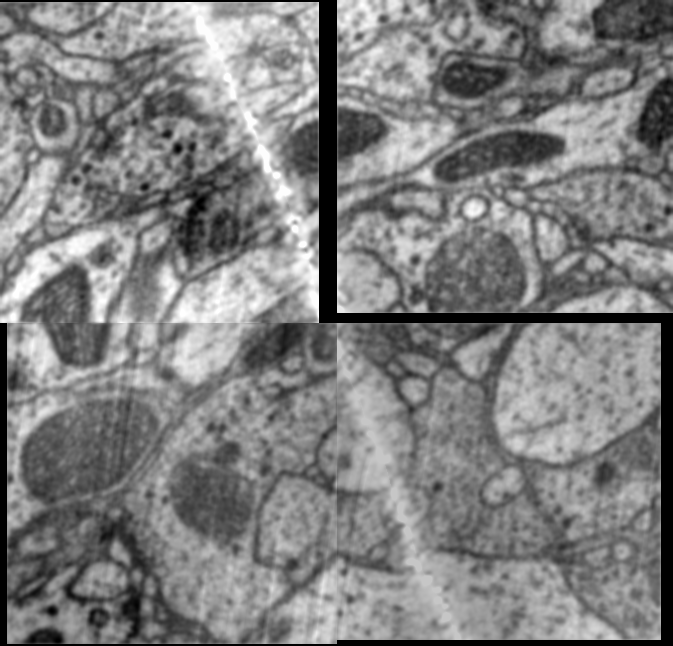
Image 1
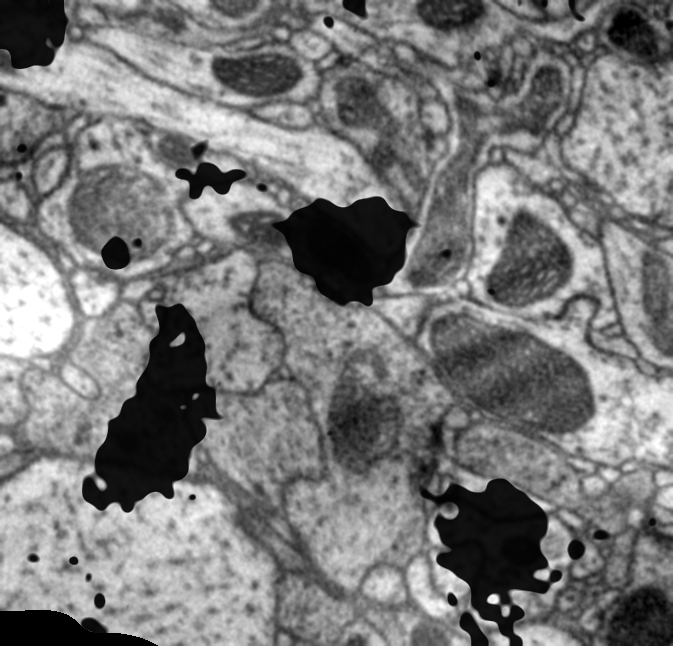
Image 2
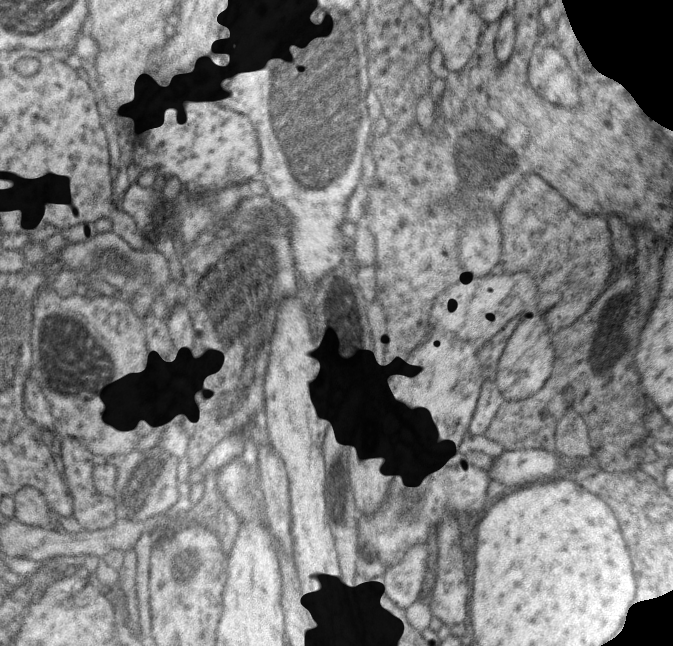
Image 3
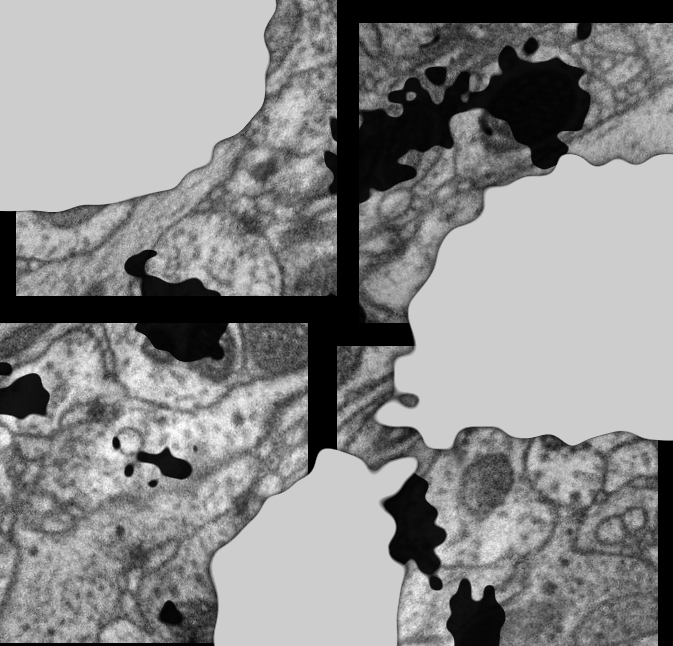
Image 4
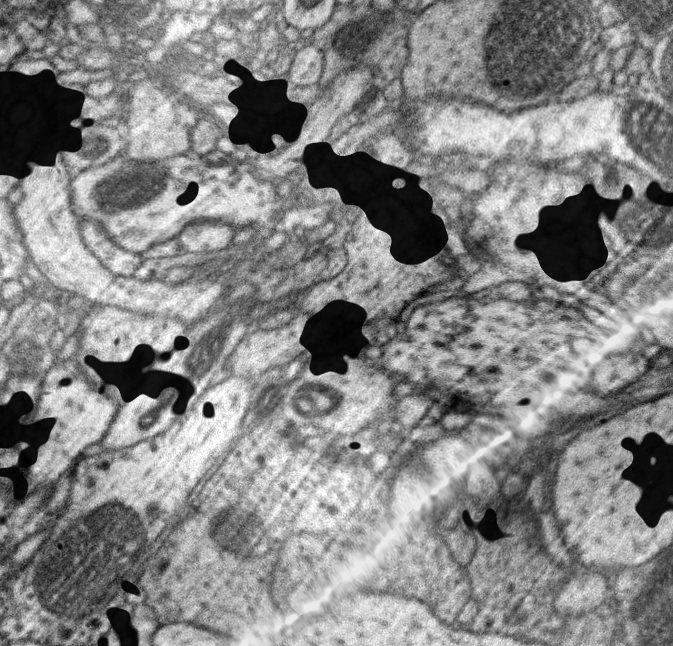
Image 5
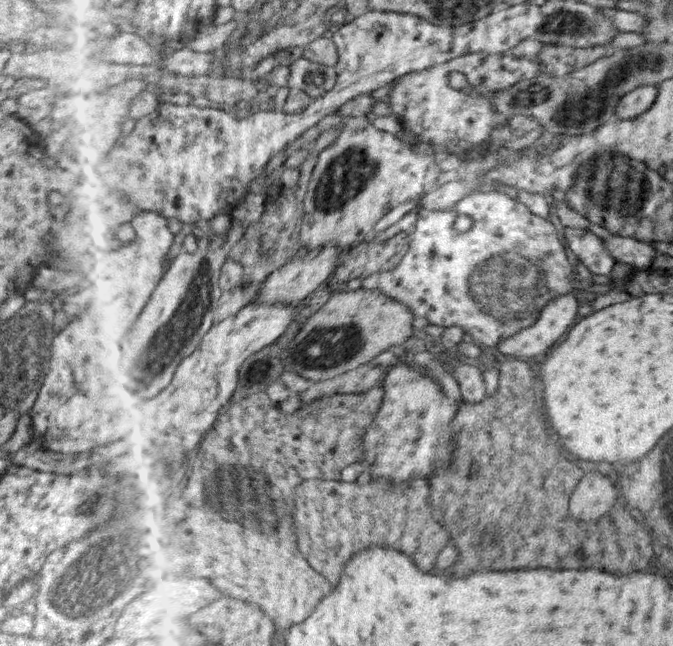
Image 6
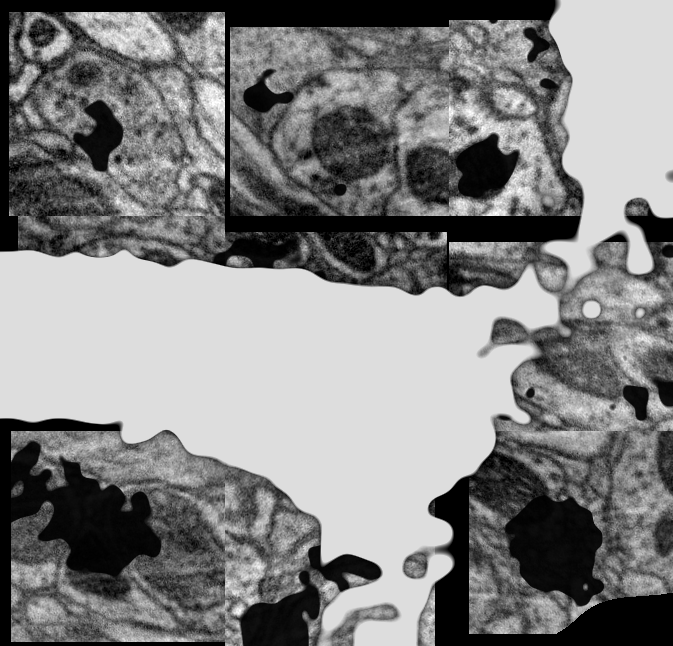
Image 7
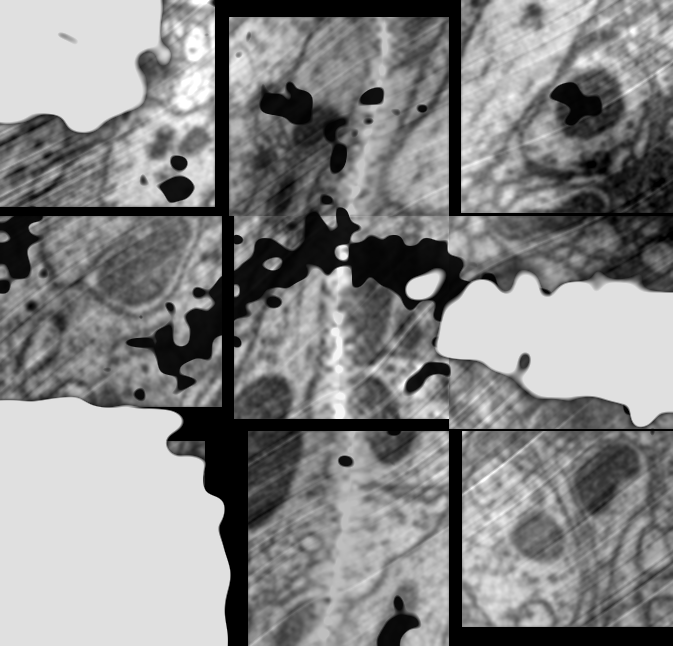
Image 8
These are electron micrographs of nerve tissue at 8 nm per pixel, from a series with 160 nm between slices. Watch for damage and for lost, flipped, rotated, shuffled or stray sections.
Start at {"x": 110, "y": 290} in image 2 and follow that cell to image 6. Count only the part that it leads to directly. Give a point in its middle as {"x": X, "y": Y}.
{"x": 532, "y": 341}

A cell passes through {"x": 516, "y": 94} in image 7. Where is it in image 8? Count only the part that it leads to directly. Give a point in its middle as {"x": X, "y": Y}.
{"x": 195, "y": 48}

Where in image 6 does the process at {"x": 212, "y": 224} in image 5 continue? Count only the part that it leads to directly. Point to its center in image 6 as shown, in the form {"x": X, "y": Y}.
{"x": 91, "y": 399}

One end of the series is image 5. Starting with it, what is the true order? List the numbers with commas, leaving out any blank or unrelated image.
5, 6, 1, 2, 3, 8, 4, 7

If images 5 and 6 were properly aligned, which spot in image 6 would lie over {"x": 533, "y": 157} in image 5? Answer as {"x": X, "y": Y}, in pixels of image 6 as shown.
{"x": 470, "y": 63}

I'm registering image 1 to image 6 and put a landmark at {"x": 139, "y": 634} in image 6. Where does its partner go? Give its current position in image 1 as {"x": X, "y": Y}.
{"x": 82, "y": 587}

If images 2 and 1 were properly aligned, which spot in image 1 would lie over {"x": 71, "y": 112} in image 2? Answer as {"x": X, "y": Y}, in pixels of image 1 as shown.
{"x": 533, "y": 192}

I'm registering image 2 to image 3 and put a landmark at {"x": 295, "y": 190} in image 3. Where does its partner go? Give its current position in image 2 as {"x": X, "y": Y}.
{"x": 439, "y": 299}

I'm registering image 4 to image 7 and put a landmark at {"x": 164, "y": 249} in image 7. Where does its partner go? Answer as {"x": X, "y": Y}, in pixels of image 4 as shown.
{"x": 214, "y": 393}

